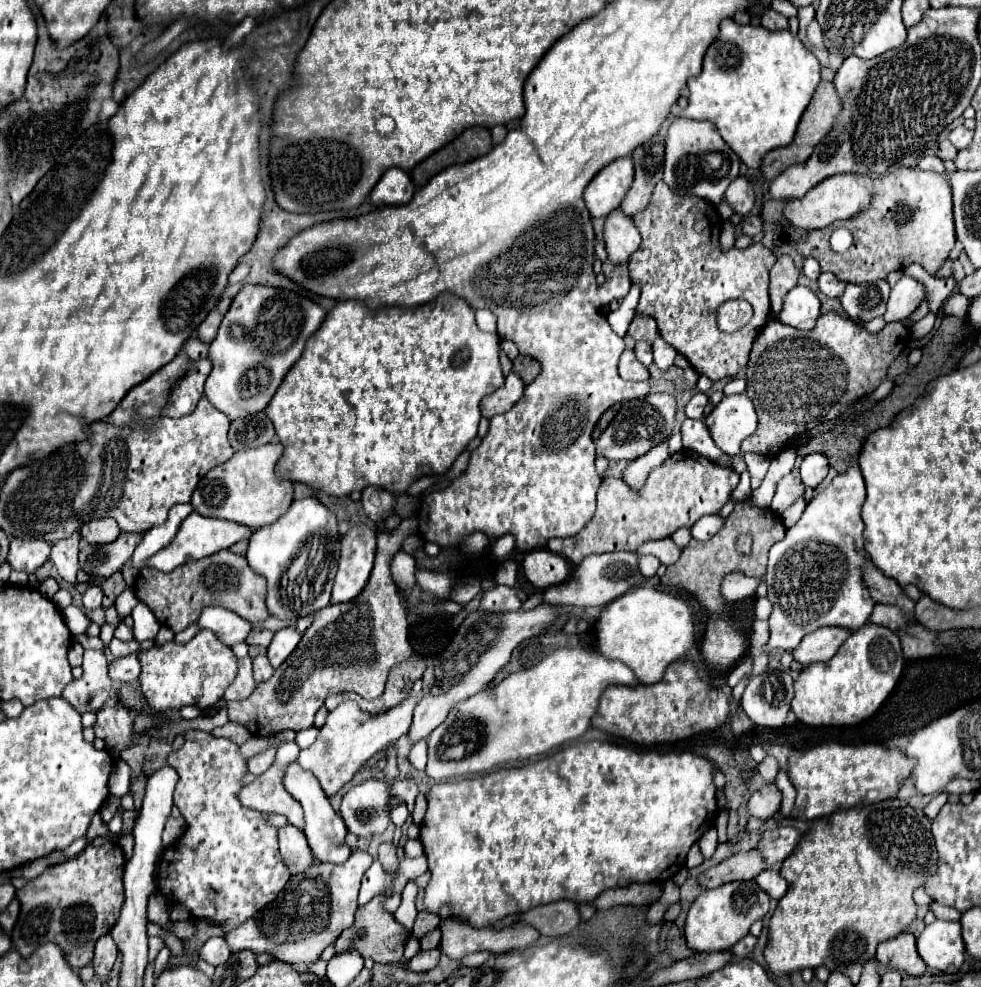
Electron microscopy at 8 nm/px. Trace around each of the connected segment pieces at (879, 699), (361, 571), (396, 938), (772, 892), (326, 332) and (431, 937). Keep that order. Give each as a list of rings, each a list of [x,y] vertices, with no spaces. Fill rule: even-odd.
[[[866,623],[864,627],[856,629],[838,649],[838,655],[834,655],[830,661],[826,663],[816,663],[806,667],[800,677],[794,681],[794,699],[790,703],[794,715],[798,717],[798,721],[806,723],[806,725],[834,725],[834,727],[846,727],[846,725],[858,725],[866,719],[870,719],[878,707],[886,701],[886,697],[890,695],[890,691],[896,687],[900,675],[902,675],[902,667],[904,667],[904,657],[902,657],[902,649],[900,649],[900,639],[894,631],[890,631],[888,627],[880,627],[874,623]]]
[[[356,523],[350,527],[346,535],[340,537],[340,561],[338,573],[334,577],[332,589],[332,605],[348,603],[364,591],[376,557],[376,529],[370,529],[364,523]]]
[[[378,895],[378,897],[374,897],[370,903],[358,907],[354,925],[348,927],[348,929],[336,939],[336,943],[334,943],[336,955],[356,949],[362,957],[372,957],[376,963],[388,963],[388,965],[390,965],[390,963],[398,963],[398,961],[402,959],[402,947],[404,947],[404,943],[406,943],[406,939],[408,939],[408,931],[394,919],[394,915],[390,915],[390,913],[386,913],[386,911],[382,909],[384,899],[386,899],[384,895]],[[396,951],[398,951],[398,959],[392,961],[392,957],[394,957]]]
[[[768,869],[768,871],[762,871],[758,877],[756,877],[756,883],[770,895],[770,899],[776,899],[780,901],[786,891],[788,891],[788,883],[780,877],[778,871],[774,869]]]
[[[440,293],[434,301],[418,305],[418,307],[400,307],[400,305],[370,307],[364,301],[340,301],[326,315],[316,335],[308,339],[302,357],[288,371],[286,379],[282,381],[276,395],[266,407],[266,415],[270,417],[276,429],[276,435],[280,443],[284,445],[284,453],[276,463],[276,475],[292,483],[304,483],[316,491],[324,491],[334,497],[346,497],[352,491],[362,491],[368,485],[390,491],[392,495],[400,495],[420,477],[444,475],[452,467],[456,457],[466,449],[466,445],[478,433],[478,421],[480,421],[478,405],[482,397],[504,385],[498,353],[500,353],[500,337],[480,331],[474,321],[474,309],[462,297],[452,293]]]
[[[434,929],[420,939],[420,949],[436,949],[438,943],[440,943],[440,931]]]

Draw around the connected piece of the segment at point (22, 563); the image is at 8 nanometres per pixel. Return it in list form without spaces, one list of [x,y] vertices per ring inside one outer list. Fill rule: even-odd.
[[[12,539],[8,563],[16,571],[24,571],[32,575],[38,567],[42,567],[48,561],[50,547],[52,547],[50,543],[40,539]]]

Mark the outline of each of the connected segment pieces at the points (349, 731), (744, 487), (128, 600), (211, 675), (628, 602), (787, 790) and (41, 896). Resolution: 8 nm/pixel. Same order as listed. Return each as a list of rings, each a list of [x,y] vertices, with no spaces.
[[[416,681],[412,685],[410,697],[398,707],[392,707],[392,711],[382,715],[366,715],[358,709],[354,701],[340,703],[334,711],[328,713],[328,719],[324,727],[320,727],[316,741],[308,749],[300,751],[296,763],[304,771],[316,775],[328,797],[336,795],[338,789],[344,787],[368,759],[372,759],[380,749],[388,747],[390,743],[396,743],[402,735],[408,733],[408,727],[412,725],[412,711],[416,703],[420,703],[420,699],[422,699],[422,681]]]
[[[744,471],[742,477],[740,477],[740,483],[738,483],[738,487],[734,489],[732,495],[734,495],[736,501],[748,501],[750,493],[752,493],[752,489],[750,489],[750,477],[748,477],[748,471]]]
[[[126,588],[115,601],[116,611],[120,617],[120,622],[124,620],[126,615],[130,615],[130,611],[139,603],[133,588]]]
[[[202,629],[184,645],[178,643],[164,643],[154,645],[146,651],[138,651],[138,659],[142,665],[140,673],[140,691],[150,705],[152,711],[178,711],[186,705],[194,705],[198,709],[214,707],[226,687],[236,677],[236,657],[230,647],[220,643],[216,635],[208,629]]]
[[[638,587],[622,595],[620,599],[612,601],[596,621],[596,639],[598,649],[604,651],[608,659],[618,659],[628,665],[640,683],[652,685],[664,675],[666,667],[674,661],[680,661],[688,655],[688,651],[696,645],[696,631],[694,631],[694,613],[690,607],[690,599],[678,593],[660,591],[654,587]]]
[[[779,770],[776,777],[776,785],[783,795],[780,812],[783,817],[790,817],[792,807],[796,798],[796,790],[790,783],[787,773],[783,770]]]
[[[106,841],[100,847],[86,845],[76,857],[46,869],[38,879],[16,891],[16,897],[20,899],[20,917],[12,931],[16,951],[28,957],[40,945],[56,943],[74,969],[86,967],[94,957],[98,937],[112,929],[124,903],[124,865],[124,853],[118,845],[114,847],[112,841]]]

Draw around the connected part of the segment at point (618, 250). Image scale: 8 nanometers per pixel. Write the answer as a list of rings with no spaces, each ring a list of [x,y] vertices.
[[[616,209],[612,211],[612,215],[606,217],[604,241],[606,241],[608,261],[614,265],[622,265],[628,263],[630,255],[640,247],[640,233],[634,221]]]

